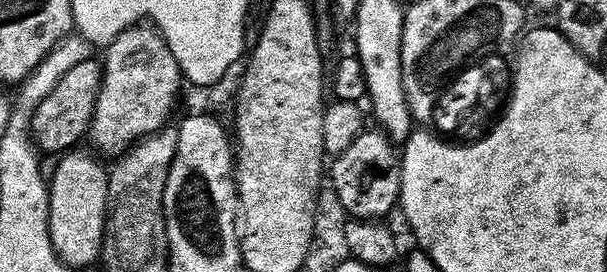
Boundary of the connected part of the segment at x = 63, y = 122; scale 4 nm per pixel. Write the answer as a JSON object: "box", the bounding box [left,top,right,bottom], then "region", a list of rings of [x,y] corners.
{"box":[31,57,103,155],"region":[[[94,57],[81,60],[81,64],[73,64],[65,76],[37,104],[37,108],[31,117],[31,136],[34,145],[38,147],[44,155],[66,152],[76,144],[84,141],[85,135],[91,129],[91,117],[95,111],[95,101],[99,95],[99,85],[103,79],[103,68]]]}

